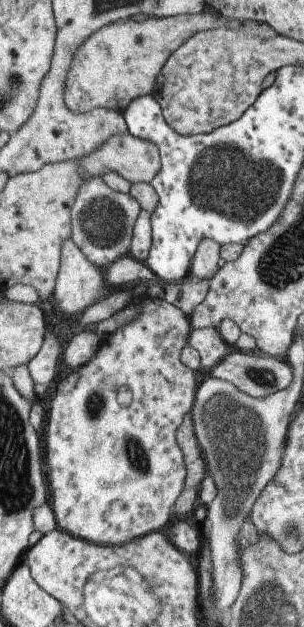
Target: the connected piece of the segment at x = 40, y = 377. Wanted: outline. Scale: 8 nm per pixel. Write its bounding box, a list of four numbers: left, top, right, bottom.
[28,327,63,384]

